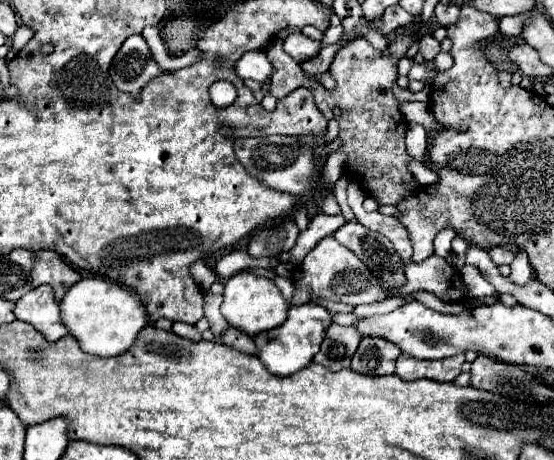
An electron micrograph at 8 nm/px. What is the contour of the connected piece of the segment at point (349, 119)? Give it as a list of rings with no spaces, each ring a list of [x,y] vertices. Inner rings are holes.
[[[401,35],[389,45],[389,55],[381,55],[371,47],[367,39],[355,39],[347,43],[337,57],[333,59],[333,79],[337,81],[337,87],[333,91],[325,91],[315,78],[303,75],[299,63],[285,53],[283,41],[275,41],[265,53],[275,67],[271,77],[271,95],[277,99],[287,97],[291,91],[299,87],[305,87],[313,91],[315,103],[319,111],[327,119],[335,119],[331,115],[333,105],[341,107],[339,115],[339,139],[341,147],[339,151],[347,155],[345,167],[349,173],[355,173],[361,177],[363,183],[359,187],[367,191],[379,205],[397,205],[403,201],[409,193],[419,189],[413,173],[409,171],[411,157],[405,151],[405,131],[407,121],[403,119],[403,113],[399,113],[399,103],[393,97],[393,81],[397,77],[397,63],[411,47],[413,39],[411,35]]]

